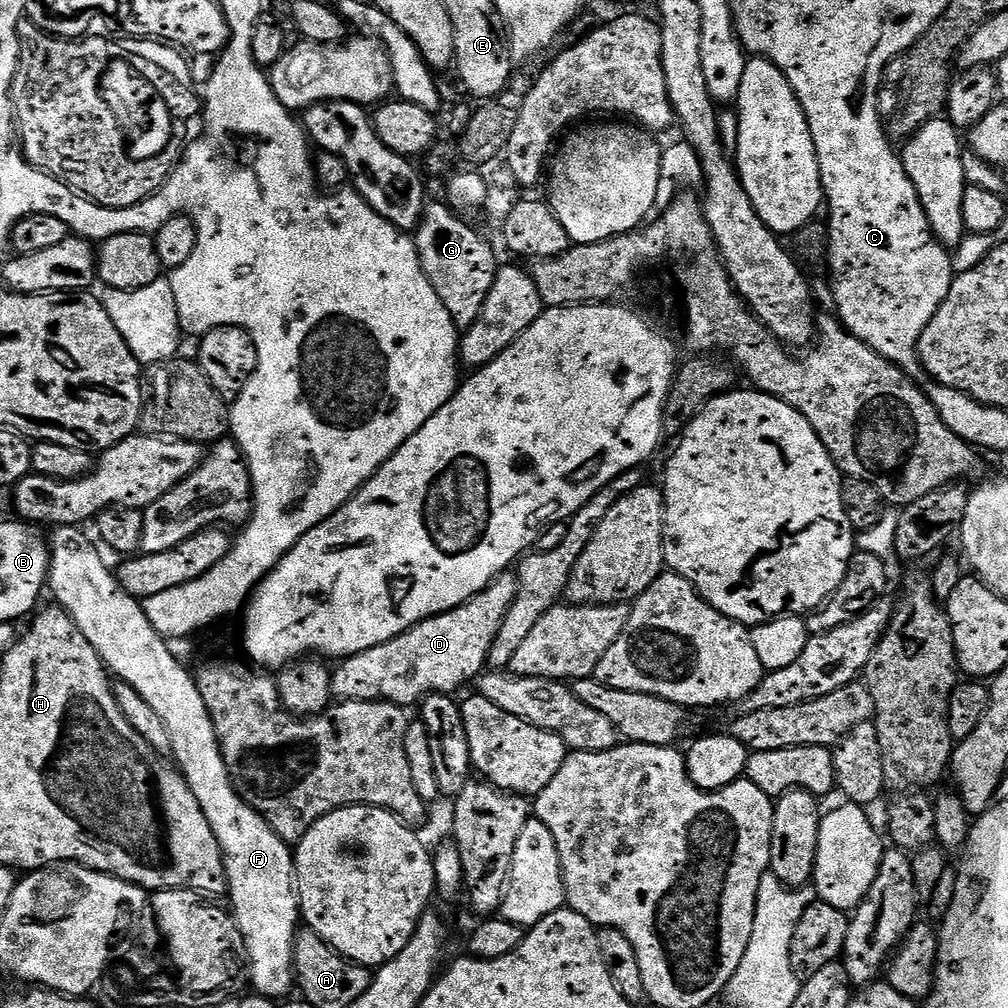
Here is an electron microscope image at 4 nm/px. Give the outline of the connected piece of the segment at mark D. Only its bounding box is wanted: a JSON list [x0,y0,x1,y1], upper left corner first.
[332,570,518,706]

